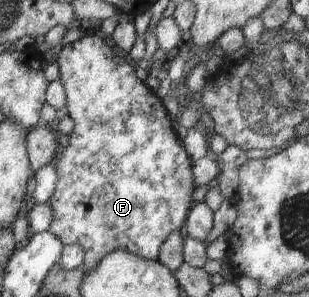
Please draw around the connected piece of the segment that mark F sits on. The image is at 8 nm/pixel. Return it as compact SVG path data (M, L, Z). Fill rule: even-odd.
M85 35L82 39L75 41L69 45L65 45L59 53L59 58L55 62L59 65L59 80L63 83L65 89L67 109L69 116L73 119L73 131L69 133L69 145L60 148L57 158L53 161L53 169L57 175L57 184L55 193L49 201L53 217L51 217L51 228L49 231L57 237L63 245L81 245L84 249L84 267L85 273L91 273L99 267L99 261L103 261L109 253L117 249L126 250L127 253L141 257L149 261L157 261L159 257L159 249L165 243L165 239L171 233L180 233L183 223L187 219L191 207L196 203L193 200L195 191L195 177L193 177L193 161L189 159L187 151L177 132L173 129L172 119L168 115L162 99L158 97L154 90L146 86L136 77L136 69L126 61L119 57L117 51L112 48L112 44L107 38L98 37L97 35Z

